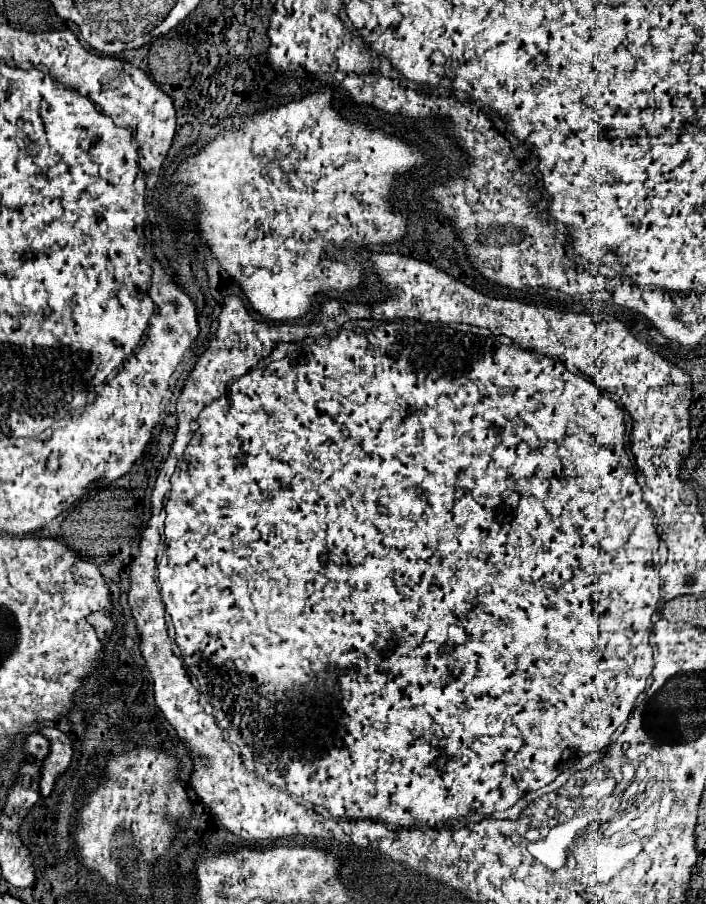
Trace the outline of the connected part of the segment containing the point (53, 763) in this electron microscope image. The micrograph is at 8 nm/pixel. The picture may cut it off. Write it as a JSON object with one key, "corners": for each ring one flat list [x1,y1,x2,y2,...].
{"corners":[[41,726,39,734,43,734,51,742,49,754,47,758,43,758,43,764,41,764,41,782,39,782,41,796,49,796,49,792,53,790,55,778,69,766,73,748,71,748,71,740,57,728]]}

